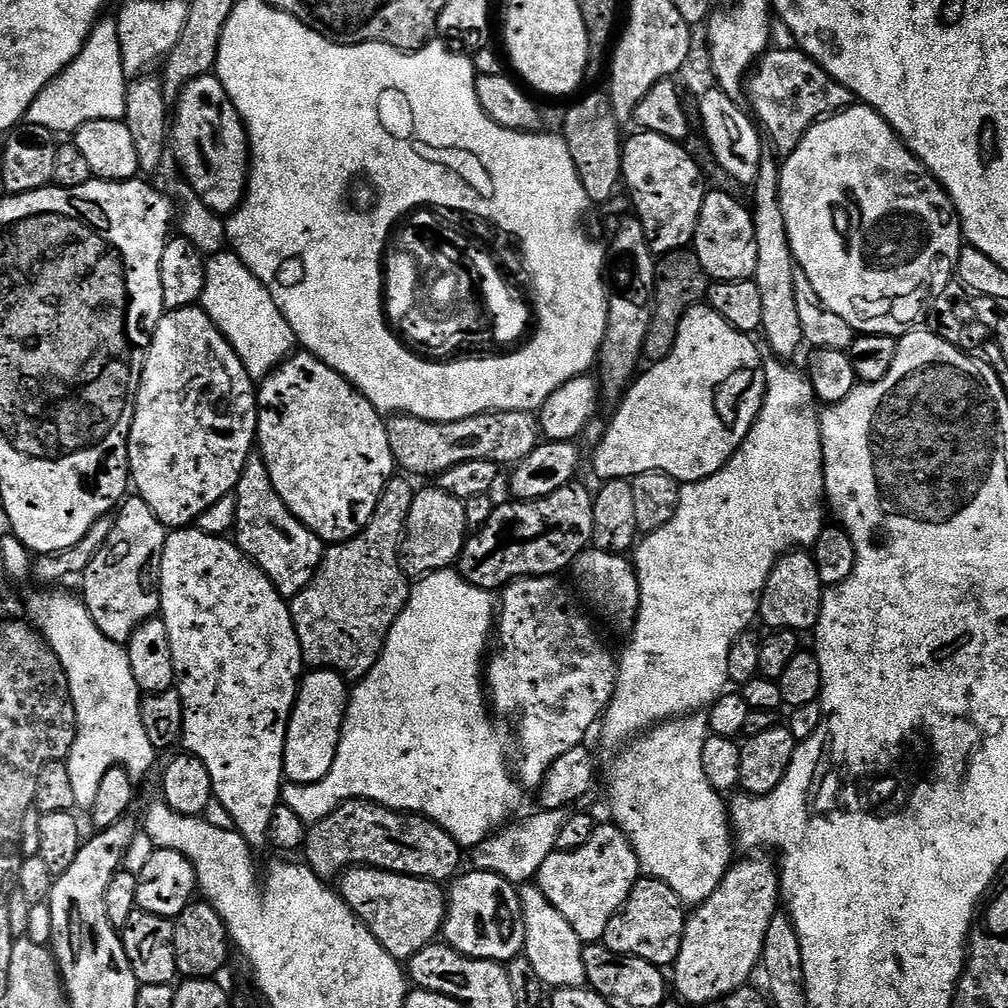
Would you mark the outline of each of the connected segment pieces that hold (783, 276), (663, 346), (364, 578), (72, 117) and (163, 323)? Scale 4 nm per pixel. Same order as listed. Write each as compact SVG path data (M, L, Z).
M765 155L761 159L758 178L751 192L750 211L758 242L758 266L754 279L762 298L762 337L764 336L768 343L767 351L771 355L788 362L799 348L805 347L805 342L802 321L798 318L798 306L794 299L794 274L798 265L792 259L792 247L786 234L786 220L782 218L780 164L775 155Z
M681 250L667 252L656 260L656 295L652 305L652 321L646 334L643 359L657 364L662 362L674 350L674 342L678 342L678 326L682 326L682 318L692 308L697 307L707 297L710 277L698 262L695 251Z
M393 475L382 490L370 523L354 539L333 543L325 551L324 560L313 580L299 594L291 597L294 630L298 634L304 663L309 669L337 672L349 682L359 682L378 662L386 638L398 614L402 614L410 591L410 577L400 564L400 541L404 538L406 518L417 493L411 482L403 475Z
M104 18L97 23L84 43L78 58L70 62L59 76L34 98L30 110L26 110L23 123L29 128L43 128L49 134L68 132L75 134L86 122L99 120L123 120L126 114L126 94L130 77L122 66L122 46L118 42L116 21Z
M203 308L165 311L148 347L128 439L128 470L135 495L144 499L165 528L175 530L195 525L218 498L235 493L238 478L257 443L257 400L252 376Z

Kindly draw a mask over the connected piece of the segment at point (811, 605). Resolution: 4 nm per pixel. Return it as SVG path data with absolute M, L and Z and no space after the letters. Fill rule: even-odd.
M793 550L785 552L774 566L760 599L759 619L764 619L768 630L783 630L797 634L811 633L816 627L826 586L818 578L818 566L811 551Z

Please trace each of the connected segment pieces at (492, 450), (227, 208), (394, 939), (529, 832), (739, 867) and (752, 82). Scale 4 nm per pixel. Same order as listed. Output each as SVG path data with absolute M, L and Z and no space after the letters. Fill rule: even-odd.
M483 412L465 420L441 424L396 414L387 421L387 426L396 468L413 477L438 478L452 466L475 460L492 460L501 466L515 466L542 442L540 421L530 412Z
M215 74L194 78L194 82L182 90L180 99L174 104L170 144L184 171L183 179L200 195L200 201L210 206L212 212L224 218L244 203L250 167L248 129Z
M357 866L348 869L339 877L338 891L341 898L350 906L352 913L370 930L370 934L374 934L380 945L401 962L411 960L414 954L418 954L418 950L433 943L441 935L444 915L448 913L445 889L437 881L425 880L423 876L403 876L401 872Z
M545 808L536 810L533 816L521 815L513 819L486 837L477 848L471 849L471 867L477 872L498 874L517 886L535 881L542 870L542 862L546 862L546 858L550 858L550 854L556 851L558 834L562 834L562 826L566 826L569 815L567 808L562 810Z
M748 854L745 860L737 859L733 863L732 867L729 868L727 874L722 878L722 882L718 886L718 890L714 890L714 894L710 894L710 898L704 901L703 904L699 905L695 909L696 912L687 917L684 926L684 937L682 938L682 950L678 950L678 958L676 963L670 972L670 984L676 987L676 992L685 1000L688 1004L704 1004L704 1006L710 1006L716 1000L720 1000L723 996L728 996L732 992L737 992L739 988L745 987L749 983L748 980L752 976L752 971L757 971L758 965L760 964L760 955L762 954L762 946L766 942L766 930L770 930L770 922L778 914L778 908L776 903L779 905L782 900L782 893L780 891L780 873L778 871L778 864L775 859L771 860L770 857L764 856L768 854Z
M791 47L765 52L746 84L746 100L752 103L751 115L758 121L763 135L772 139L775 155L780 158L789 156L818 121L836 116L854 103L852 92L842 82L830 78L799 47Z

